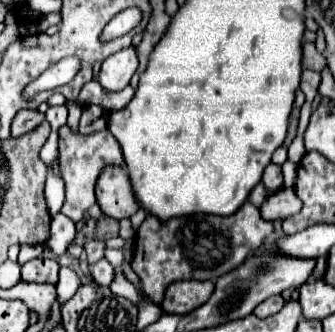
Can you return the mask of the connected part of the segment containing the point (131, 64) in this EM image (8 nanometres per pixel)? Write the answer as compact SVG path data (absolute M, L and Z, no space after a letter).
M134 46L122 48L122 50L118 50L116 54L108 56L108 58L102 62L98 82L100 82L100 84L104 86L104 90L108 90L108 92L122 90L122 88L128 86L128 82L130 82L132 74L136 72L136 68L138 68L136 48L134 48Z

